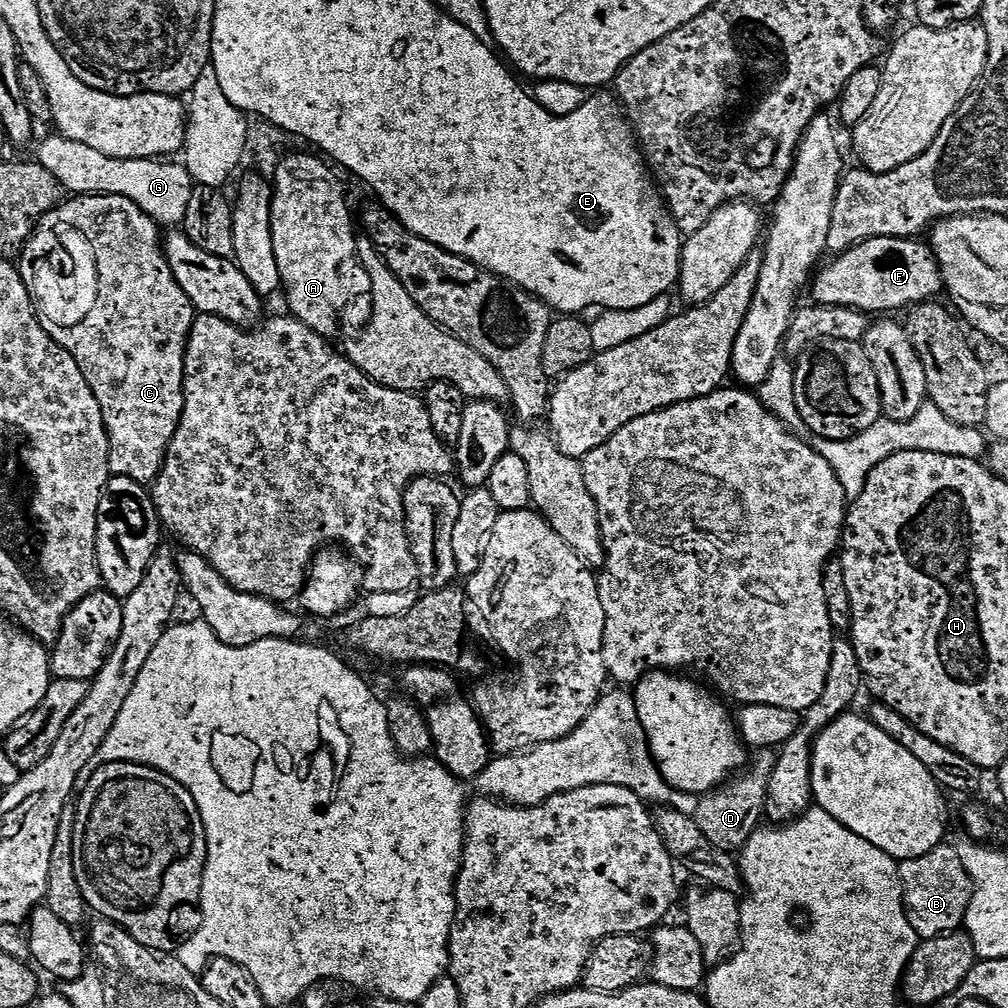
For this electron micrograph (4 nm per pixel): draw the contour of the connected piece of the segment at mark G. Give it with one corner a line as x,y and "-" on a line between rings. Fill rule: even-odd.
52,134
40,146
37,163
54,175
61,189
76,194
124,196
151,215
153,221
166,227
181,225
190,206
194,183
183,163
159,159
116,159
73,139

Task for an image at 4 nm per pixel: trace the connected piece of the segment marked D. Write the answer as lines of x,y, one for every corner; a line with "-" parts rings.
757,751
746,770
741,771
728,783
721,784
719,788
706,792
700,797
694,817
696,825
698,830
702,830
702,834
706,834
706,838
710,838
713,846
718,846
718,850
726,850
733,854
739,853
744,843
761,827
766,816
768,783
776,766
776,760
775,751

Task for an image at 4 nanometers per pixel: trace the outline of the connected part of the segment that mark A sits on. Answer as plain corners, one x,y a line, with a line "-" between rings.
285,155
277,167
272,194
273,244
282,292
288,295
287,311
318,335
332,338
340,324
344,300
360,296
363,292
365,295
365,285
356,280
367,281
368,272
363,266
358,266
358,235
352,225
352,212
348,209
344,188
339,178
327,168
329,165
319,155
316,156

